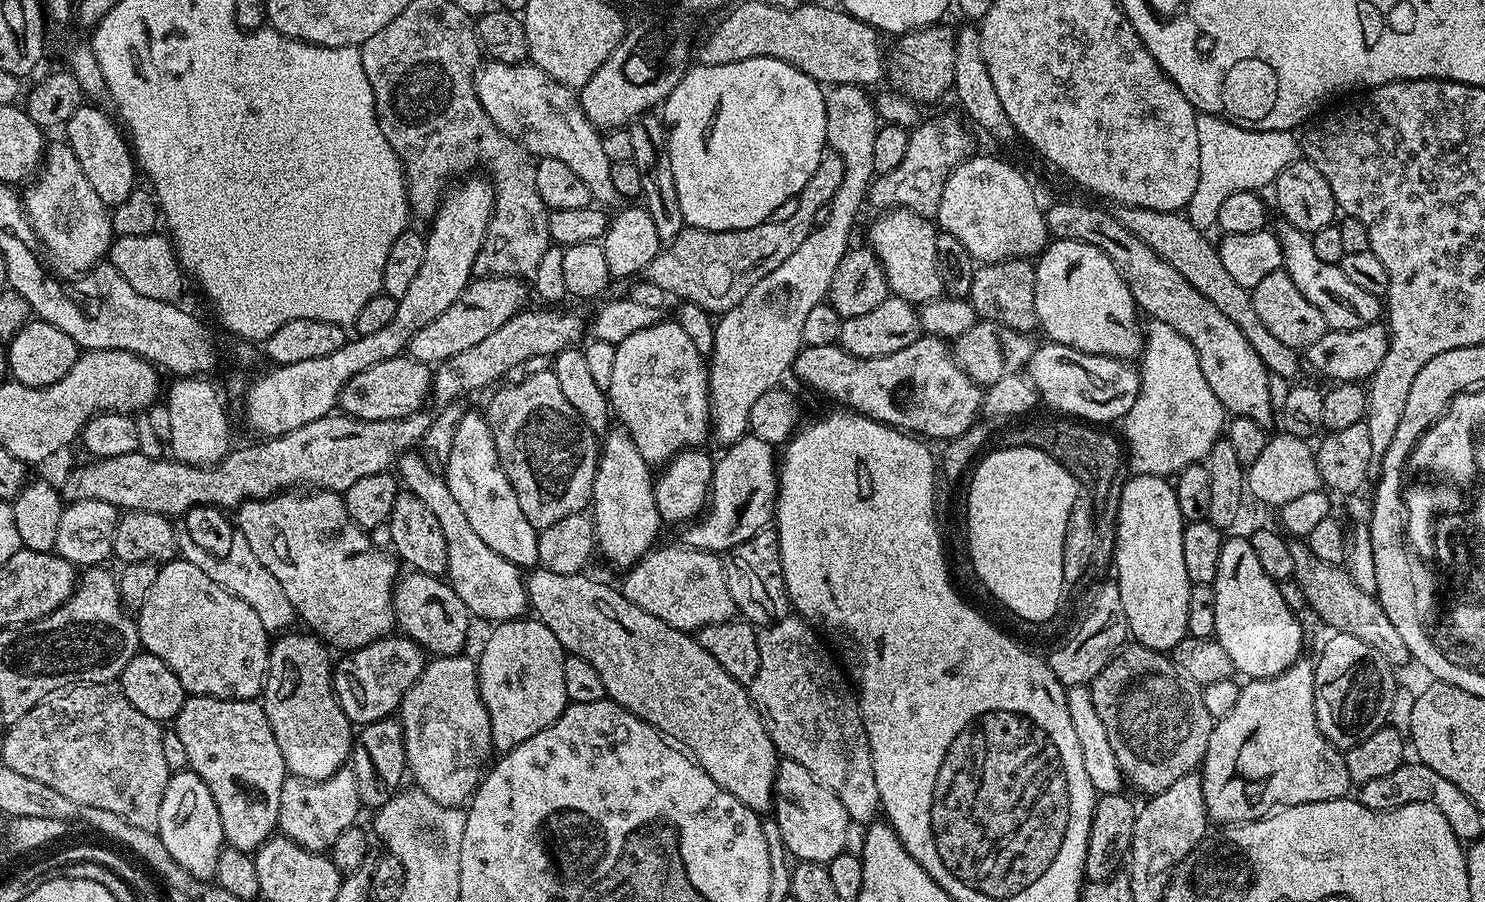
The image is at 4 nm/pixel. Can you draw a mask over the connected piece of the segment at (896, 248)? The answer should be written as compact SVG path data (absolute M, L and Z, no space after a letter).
M893 208L879 213L880 216L872 224L868 232L867 243L873 254L879 258L880 264L886 274L886 282L891 295L901 296L913 306L925 304L927 300L939 300L944 292L944 283L940 277L940 265L936 263L938 258L938 246L936 245L937 225L927 216L919 216L905 208Z

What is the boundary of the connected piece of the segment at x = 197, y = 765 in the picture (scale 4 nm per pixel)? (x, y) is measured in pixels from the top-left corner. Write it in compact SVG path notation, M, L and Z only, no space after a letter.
M188 696L174 721L180 748L188 755L187 767L210 786L214 794L214 806L218 806L218 818L222 818L224 842L227 847L255 853L278 828L280 795L286 779L282 750L270 730L270 722L264 713L263 703L256 700L223 700L213 696Z

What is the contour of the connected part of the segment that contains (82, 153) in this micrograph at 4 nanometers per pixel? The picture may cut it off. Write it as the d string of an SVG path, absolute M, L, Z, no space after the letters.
M85 102L78 110L74 110L74 114L70 114L68 121L62 125L62 136L74 152L82 173L95 193L107 206L115 206L126 202L133 188L137 187L138 165L121 125L111 115L108 117L102 109L91 108L90 104Z

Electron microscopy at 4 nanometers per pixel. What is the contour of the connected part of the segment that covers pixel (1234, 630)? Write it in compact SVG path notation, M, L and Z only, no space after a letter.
M1229 535L1222 546L1222 554L1218 558L1218 574L1211 584L1214 590L1214 639L1230 654L1230 662L1234 662L1237 673L1241 677L1261 680L1277 676L1301 659L1304 648L1304 628L1300 625L1301 617L1286 606L1280 593L1277 581L1262 570L1262 562L1258 562L1258 554L1254 554L1251 539Z

